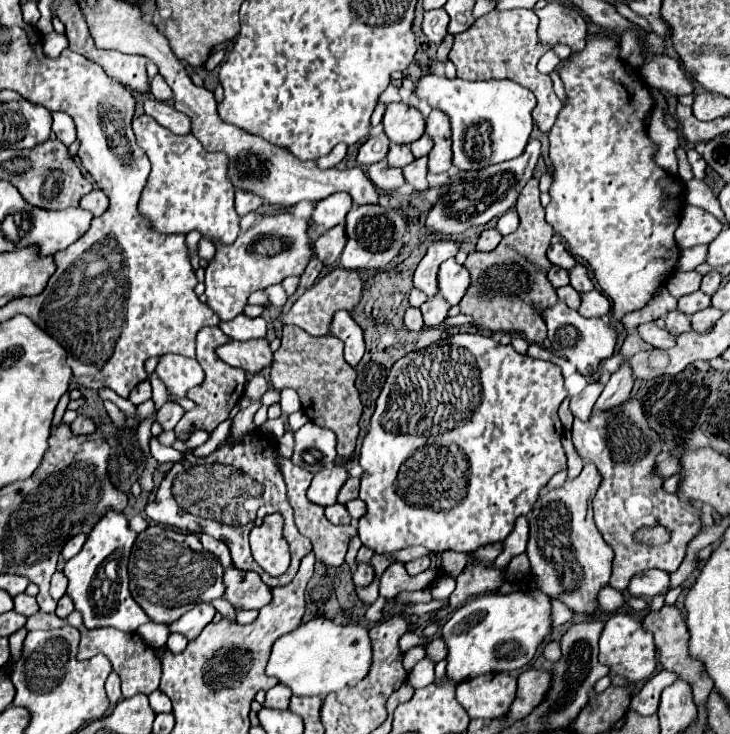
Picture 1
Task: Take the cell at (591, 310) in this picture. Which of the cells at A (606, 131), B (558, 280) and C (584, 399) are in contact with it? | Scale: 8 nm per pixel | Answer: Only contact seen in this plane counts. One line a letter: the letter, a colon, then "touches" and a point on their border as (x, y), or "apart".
A: touches (609, 300)
B: apart
C: apart

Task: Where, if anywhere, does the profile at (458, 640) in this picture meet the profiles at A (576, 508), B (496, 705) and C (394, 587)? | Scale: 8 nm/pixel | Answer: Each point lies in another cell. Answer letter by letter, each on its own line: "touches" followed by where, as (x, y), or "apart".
A: touches (544, 593)
B: touches (485, 673)
C: apart

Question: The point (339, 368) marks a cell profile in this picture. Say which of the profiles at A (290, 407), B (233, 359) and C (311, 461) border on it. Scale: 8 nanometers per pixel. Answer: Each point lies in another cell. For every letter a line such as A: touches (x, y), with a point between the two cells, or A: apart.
A: touches (297, 394)
B: touches (272, 359)
C: touches (330, 429)

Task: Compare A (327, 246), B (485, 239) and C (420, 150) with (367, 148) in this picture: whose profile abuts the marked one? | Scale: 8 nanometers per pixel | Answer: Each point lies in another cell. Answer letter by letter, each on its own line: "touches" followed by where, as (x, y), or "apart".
A: apart
B: apart
C: apart

